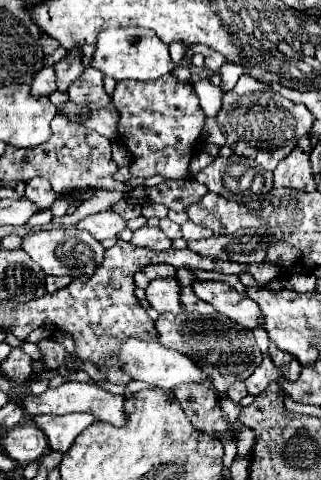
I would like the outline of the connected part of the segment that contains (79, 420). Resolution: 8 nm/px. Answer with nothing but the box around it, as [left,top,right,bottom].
[34,414,96,452]

